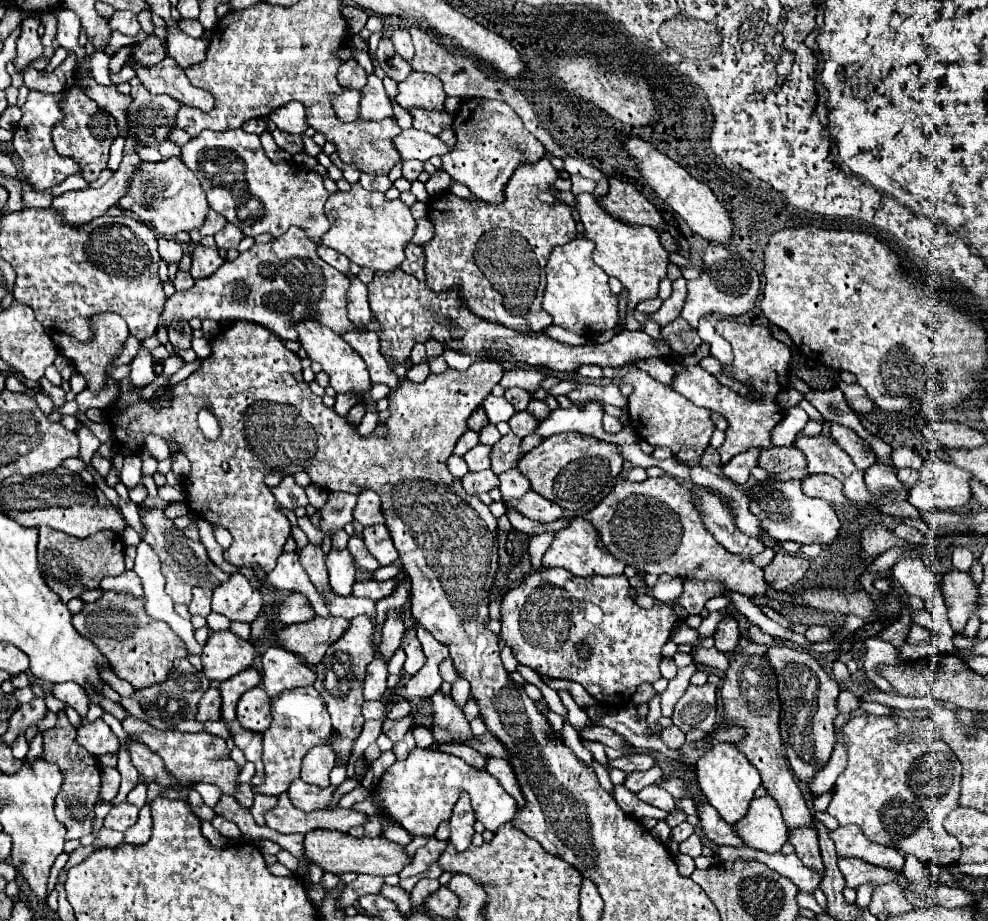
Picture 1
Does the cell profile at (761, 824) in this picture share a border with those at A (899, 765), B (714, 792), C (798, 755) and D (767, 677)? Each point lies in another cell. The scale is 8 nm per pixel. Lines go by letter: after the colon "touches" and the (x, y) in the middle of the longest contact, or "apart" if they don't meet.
A: apart
B: touches (746, 812)
C: apart
D: touches (780, 810)

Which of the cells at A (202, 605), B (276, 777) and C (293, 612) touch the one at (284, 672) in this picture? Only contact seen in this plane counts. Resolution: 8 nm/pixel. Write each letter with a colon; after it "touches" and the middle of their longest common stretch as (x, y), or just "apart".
A: apart
B: touches (291, 689)
C: apart

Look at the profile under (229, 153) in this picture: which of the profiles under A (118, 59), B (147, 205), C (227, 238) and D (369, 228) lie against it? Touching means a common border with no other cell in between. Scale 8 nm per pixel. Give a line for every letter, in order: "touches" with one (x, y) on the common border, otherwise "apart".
A: apart
B: touches (198, 180)
C: touches (237, 226)
D: touches (327, 218)

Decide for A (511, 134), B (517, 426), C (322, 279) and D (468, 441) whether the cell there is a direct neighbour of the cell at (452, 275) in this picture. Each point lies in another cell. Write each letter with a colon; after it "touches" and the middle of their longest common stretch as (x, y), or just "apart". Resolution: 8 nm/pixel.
A: touches (507, 183)
B: apart
C: apart
D: apart

